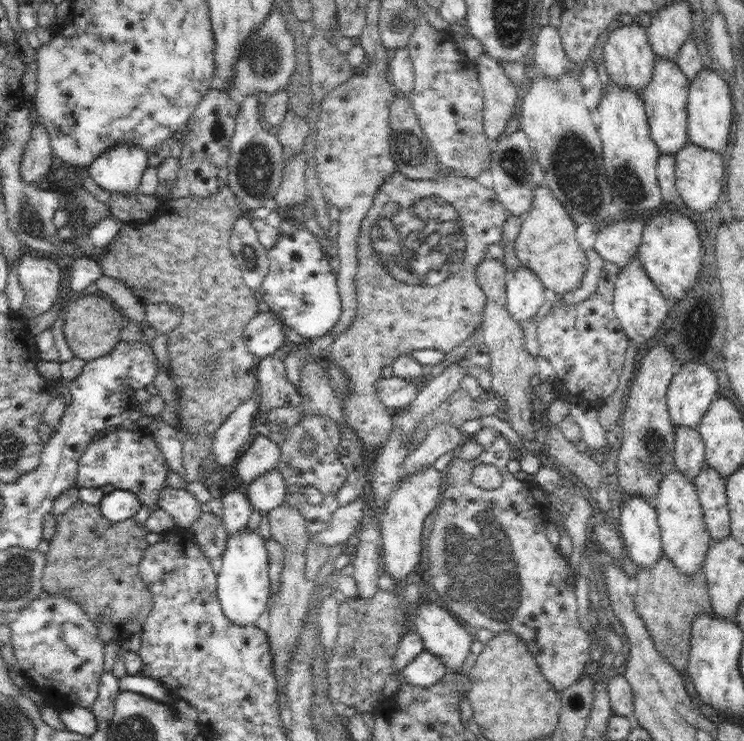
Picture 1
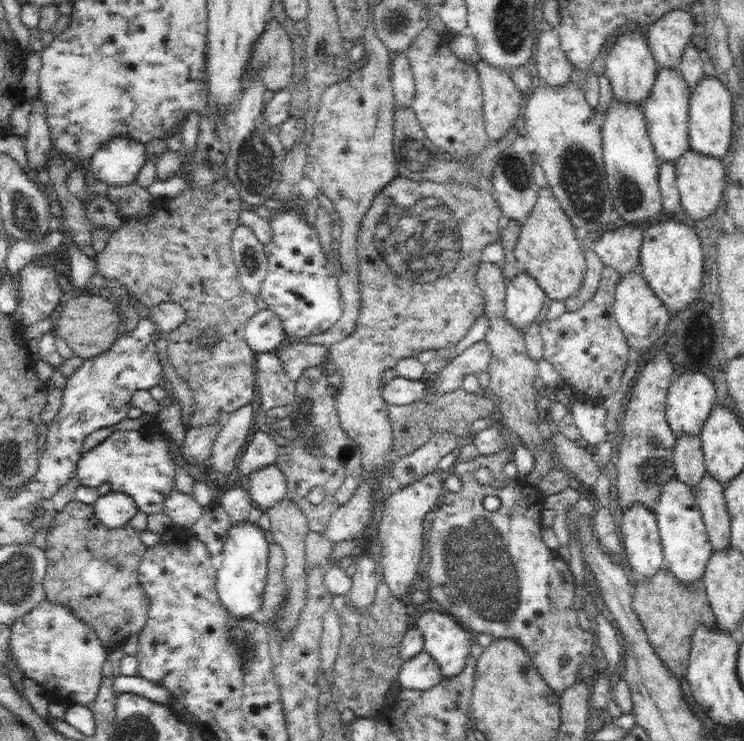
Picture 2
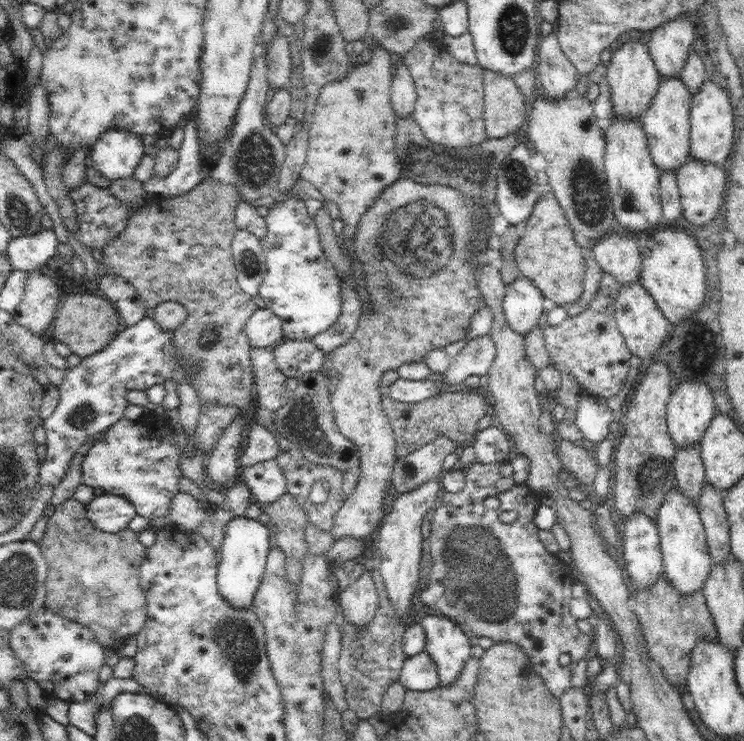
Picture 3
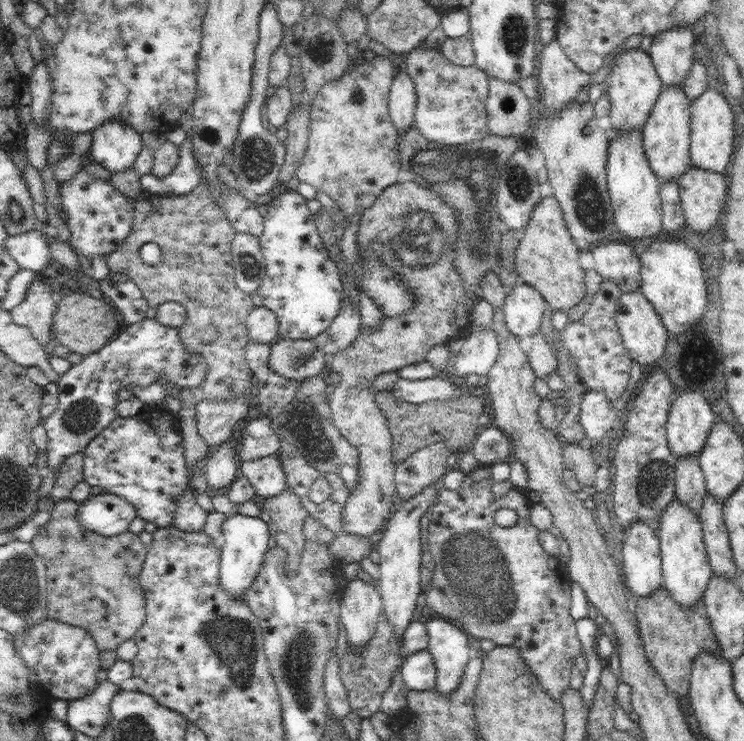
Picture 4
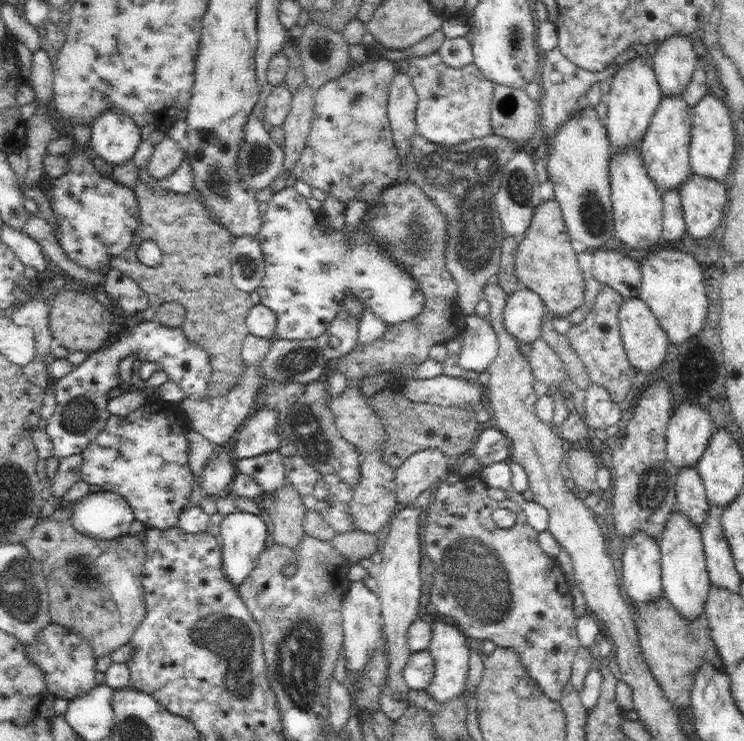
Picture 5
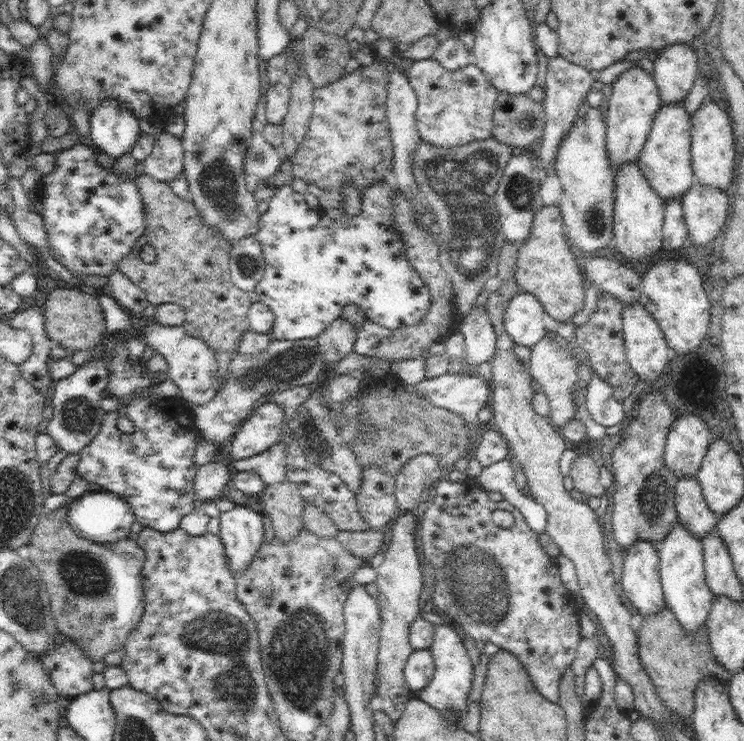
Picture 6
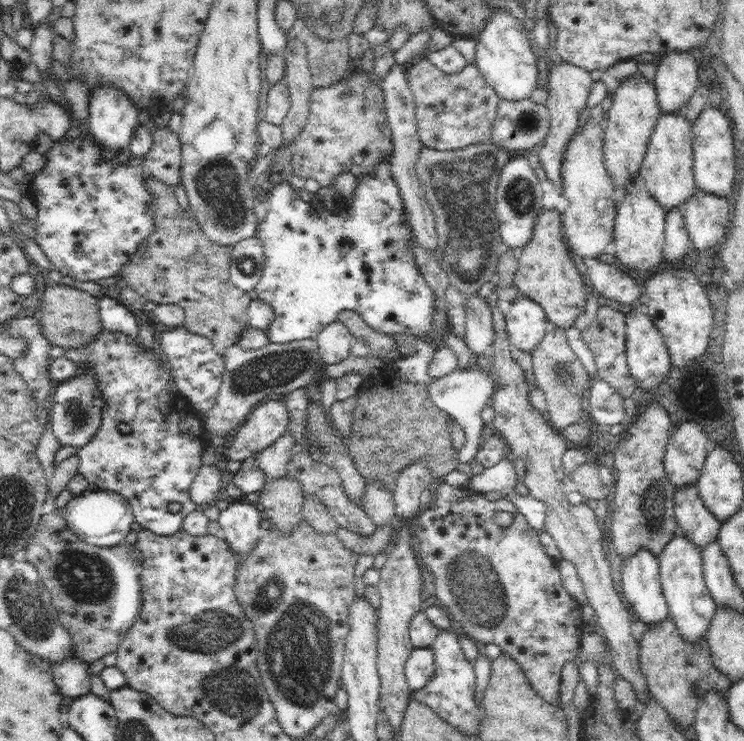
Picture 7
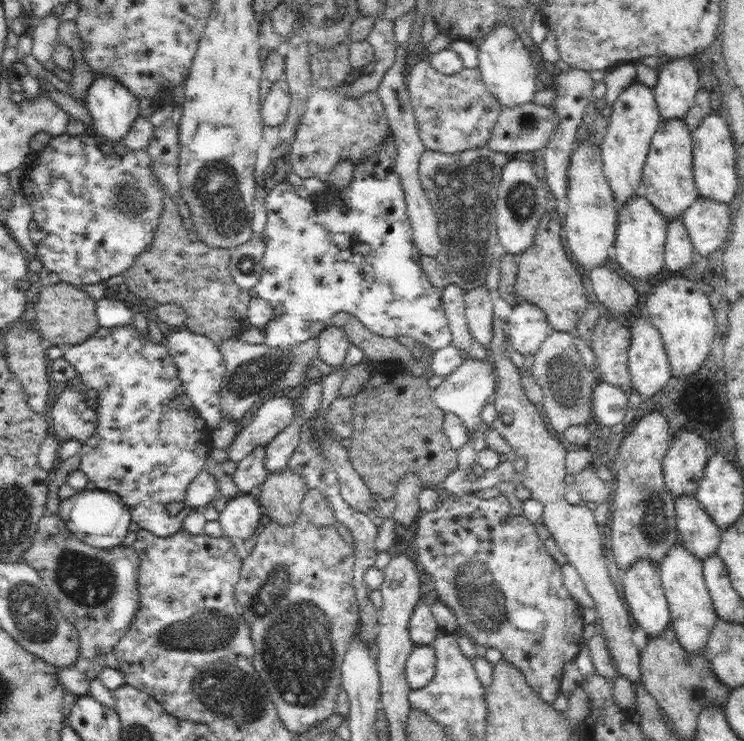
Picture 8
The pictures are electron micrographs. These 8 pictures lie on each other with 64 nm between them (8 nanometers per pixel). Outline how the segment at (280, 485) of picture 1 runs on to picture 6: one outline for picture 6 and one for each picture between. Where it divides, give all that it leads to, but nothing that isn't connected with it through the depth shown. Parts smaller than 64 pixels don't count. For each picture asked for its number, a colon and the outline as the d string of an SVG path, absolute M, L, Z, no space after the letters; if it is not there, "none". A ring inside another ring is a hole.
2: M269 464L269 468L259 468L249 476L247 492L253 502L253 508L259 508L265 512L277 506L285 498L287 482L281 470L275 464Z
3: M267 460L265 464L253 464L249 468L243 468L239 480L249 486L249 492L253 494L253 502L261 502L265 506L273 504L287 492L285 476L275 460Z
4: M277 454L239 464L239 476L247 478L247 482L255 488L255 494L265 500L277 498L287 488L287 478Z
5: M279 450L269 452L265 456L253 456L253 458L239 460L235 462L235 470L239 474L247 474L249 478L253 478L261 486L263 494L275 494L279 488L283 488L283 484L287 484Z
6: M281 440L273 448L257 454L257 456L249 456L239 462L231 462L233 474L235 472L253 472L253 474L261 476L265 488L287 482L285 466L287 466L287 456L285 456L285 444Z

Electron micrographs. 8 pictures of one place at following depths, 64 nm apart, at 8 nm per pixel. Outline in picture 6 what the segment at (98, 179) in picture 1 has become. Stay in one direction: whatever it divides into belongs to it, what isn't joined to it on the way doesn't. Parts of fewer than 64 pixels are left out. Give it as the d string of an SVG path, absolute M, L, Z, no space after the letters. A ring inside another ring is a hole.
M115 100L101 104L101 108L91 114L87 142L97 154L105 154L117 162L121 156L131 154L139 136L139 122L115 104Z

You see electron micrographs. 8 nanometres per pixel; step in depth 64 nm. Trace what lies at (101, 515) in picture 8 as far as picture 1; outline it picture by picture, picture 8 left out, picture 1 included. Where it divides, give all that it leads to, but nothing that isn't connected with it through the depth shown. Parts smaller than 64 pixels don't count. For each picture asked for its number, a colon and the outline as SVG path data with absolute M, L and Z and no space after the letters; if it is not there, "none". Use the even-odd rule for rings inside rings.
1: M117 488L109 494L105 494L97 506L101 508L105 518L109 518L111 522L121 522L121 520L133 518L135 512L141 508L141 502L131 490Z
2: M107 492L105 496L97 498L93 508L95 508L95 516L107 528L121 528L139 512L131 494L125 492Z
3: M121 494L95 496L87 504L87 518L103 532L121 532L135 514L135 506Z
4: M113 494L89 496L79 508L81 524L101 536L119 536L135 516L133 504Z
5: M89 492L73 506L75 530L93 538L125 536L129 534L129 524L133 520L133 508L115 492Z
6: M85 492L83 496L69 500L69 524L77 532L77 536L83 536L91 542L105 542L105 544L115 544L117 540L127 538L129 526L135 522L133 508L125 502L125 498L113 494L113 492Z
7: M81 492L81 496L71 496L71 500L61 510L65 514L69 530L85 544L95 548L113 548L125 540L125 534L131 532L129 526L135 522L133 508L127 504L125 496L115 492Z

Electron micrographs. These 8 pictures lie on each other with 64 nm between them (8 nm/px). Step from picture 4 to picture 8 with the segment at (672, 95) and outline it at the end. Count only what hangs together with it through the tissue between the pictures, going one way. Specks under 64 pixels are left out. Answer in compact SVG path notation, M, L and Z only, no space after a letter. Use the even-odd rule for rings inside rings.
M661 118L647 152L641 176L641 194L667 220L679 218L697 200L699 190L693 180L693 138L691 130L681 118Z

